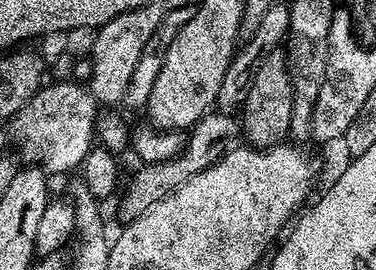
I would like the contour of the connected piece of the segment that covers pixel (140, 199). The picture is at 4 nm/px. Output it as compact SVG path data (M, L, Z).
M210 111L205 117L201 117L197 123L189 130L186 138L186 148L172 159L164 159L160 163L142 163L137 167L134 178L130 181L130 186L126 189L126 194L122 197L122 202L118 205L118 213L123 217L123 222L129 223L140 219L148 207L160 203L176 187L184 187L192 175L200 175L208 167L212 167L218 162L219 157L227 152L230 140L240 133L240 121L237 116L231 115L226 111Z

